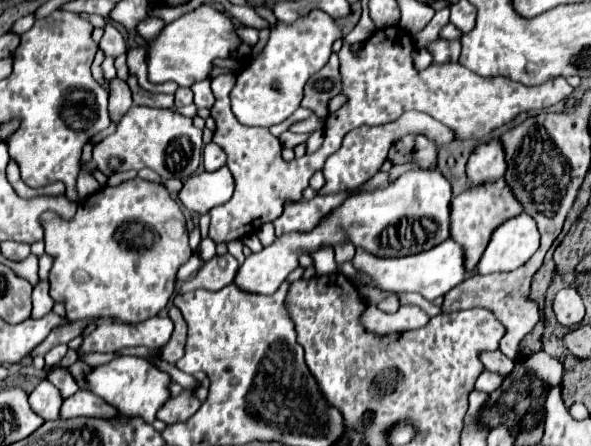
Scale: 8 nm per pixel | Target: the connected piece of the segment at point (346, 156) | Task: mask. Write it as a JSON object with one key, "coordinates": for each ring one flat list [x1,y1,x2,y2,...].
{"coordinates":[[408,111,404,113,400,119,380,125,380,127,358,127,354,131,350,131,344,137,342,147,328,157,326,165,324,165,324,187,318,191,318,195,326,195,326,193,338,193,338,191,346,191,346,189,356,189,358,185,362,185,364,181,368,181,384,163,384,157,388,157,390,151,390,143,398,137,404,137,406,133,422,133,424,137,430,137,430,141,434,141,438,147,450,143,454,139,454,133,444,127,442,123,430,119,424,113,418,111]]}

